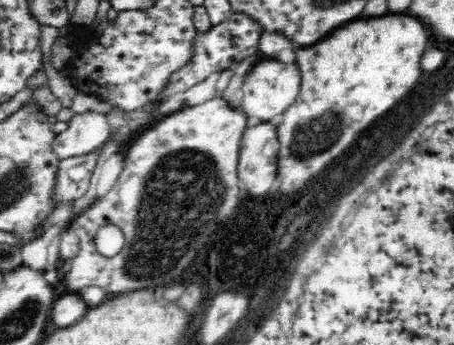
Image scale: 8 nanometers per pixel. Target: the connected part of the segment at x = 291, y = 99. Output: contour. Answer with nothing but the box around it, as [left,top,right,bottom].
[240,58,301,122]

